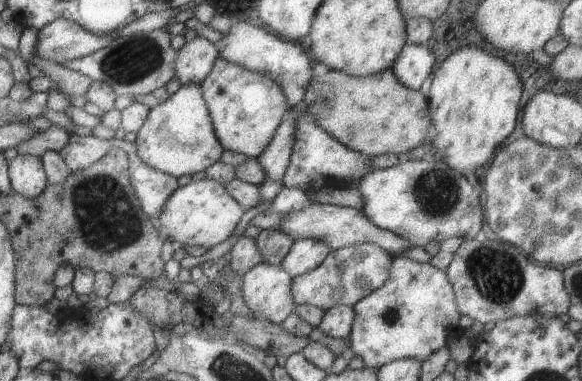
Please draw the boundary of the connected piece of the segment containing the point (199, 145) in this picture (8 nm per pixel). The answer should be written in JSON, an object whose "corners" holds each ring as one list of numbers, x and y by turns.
{"corners":[[196,83,182,84,158,107,150,109,148,119,137,132,136,148,140,158,153,169,179,178,209,169,220,161,224,147,214,132,202,87]]}

